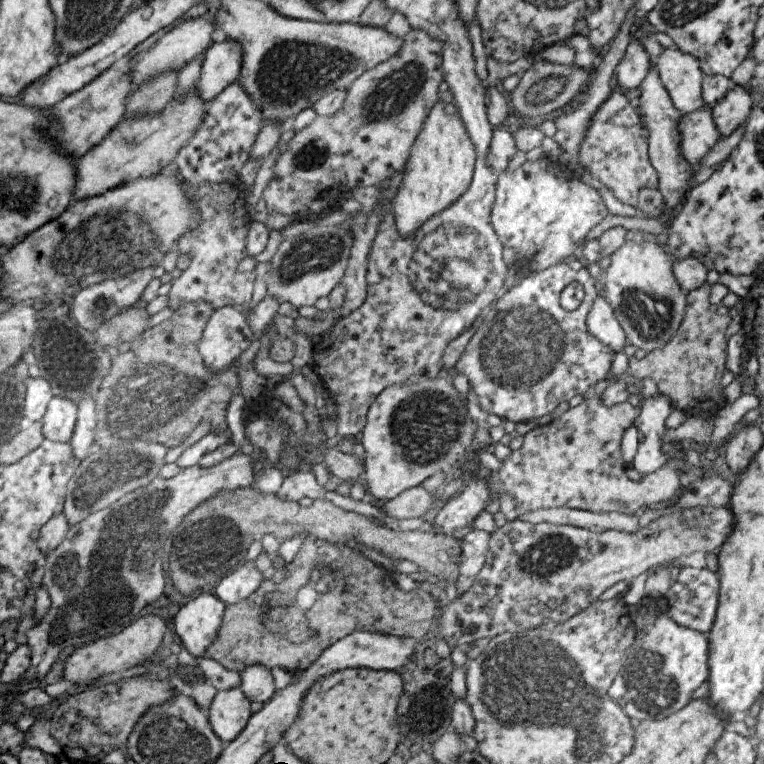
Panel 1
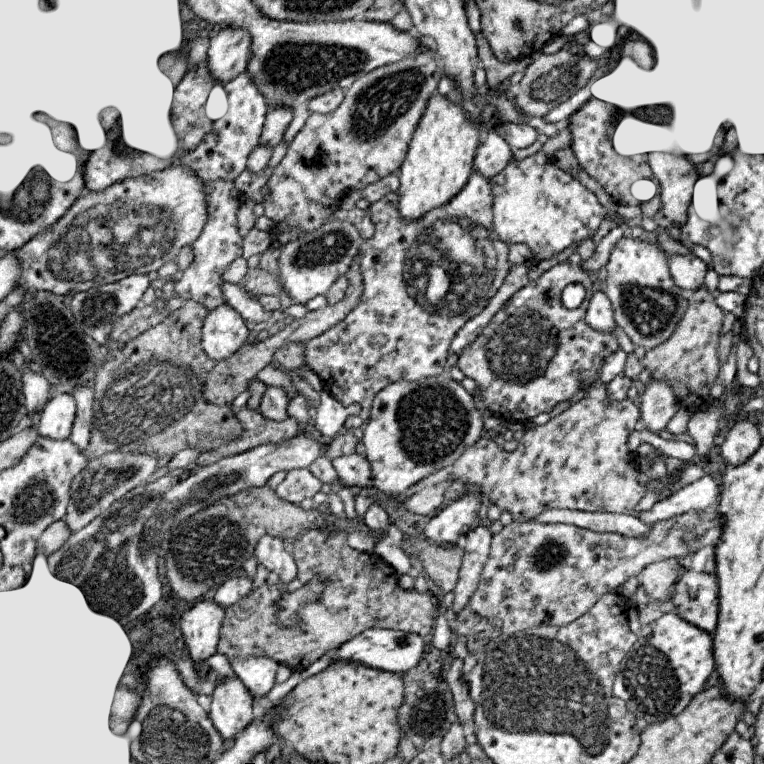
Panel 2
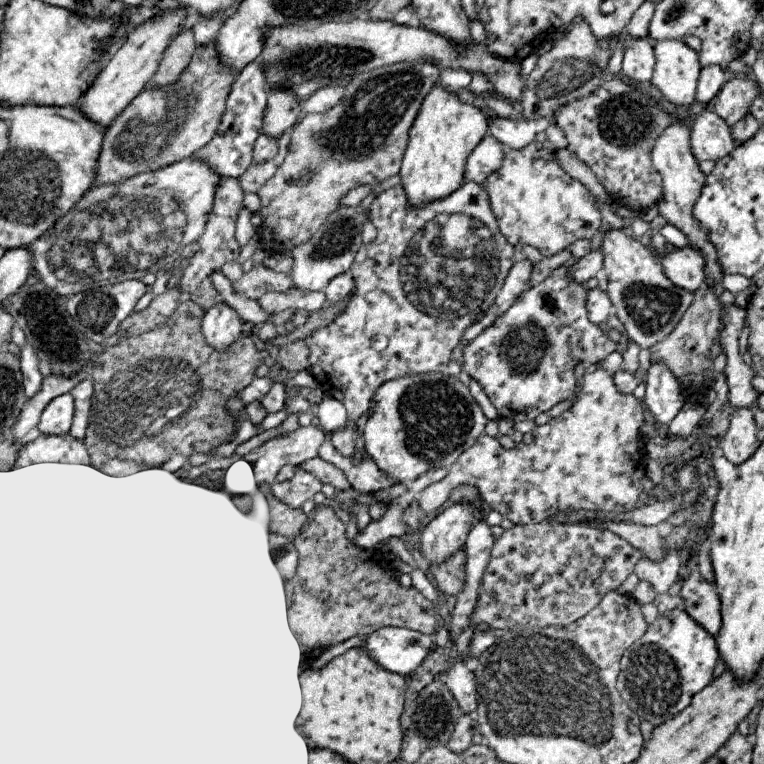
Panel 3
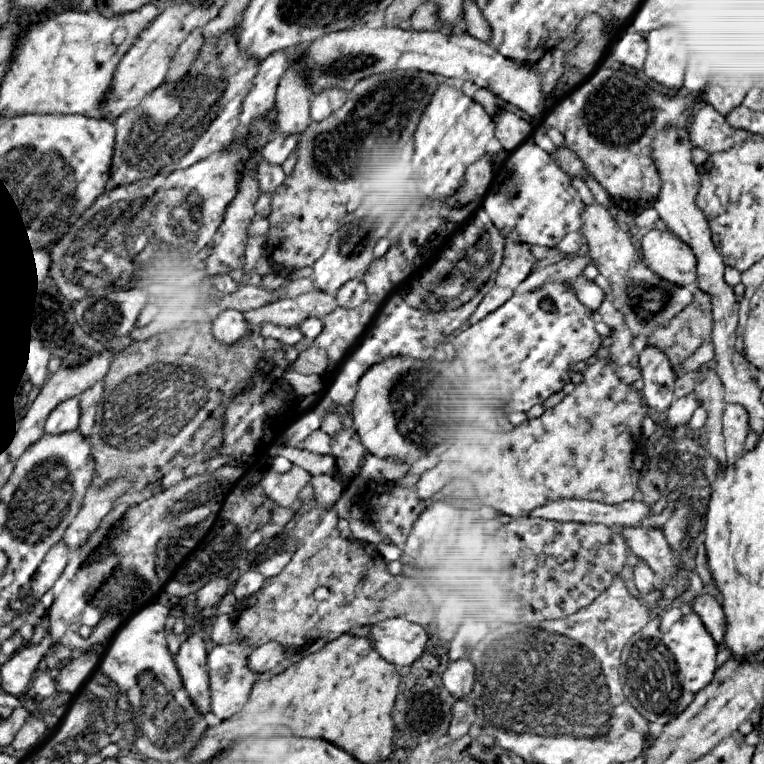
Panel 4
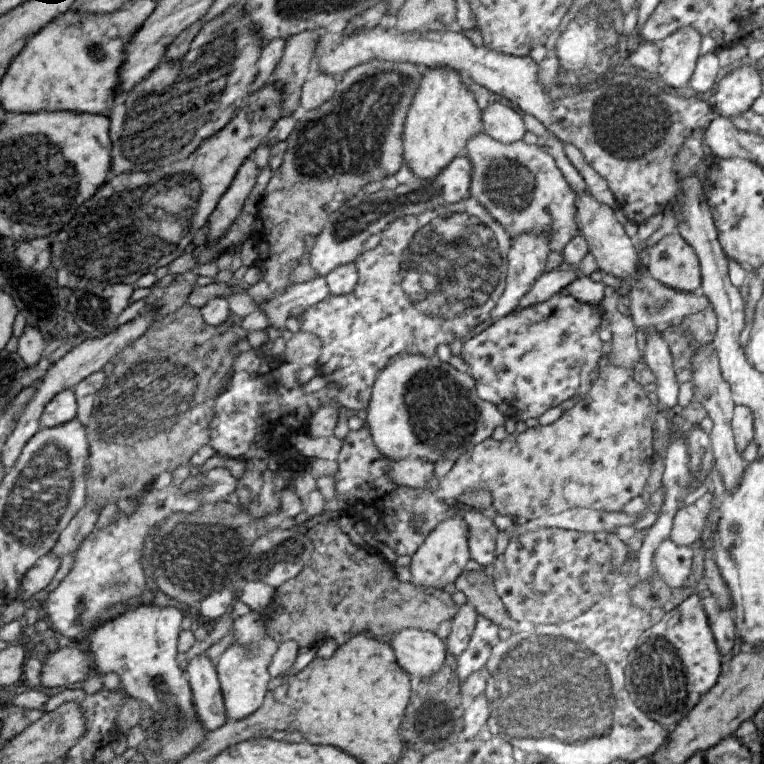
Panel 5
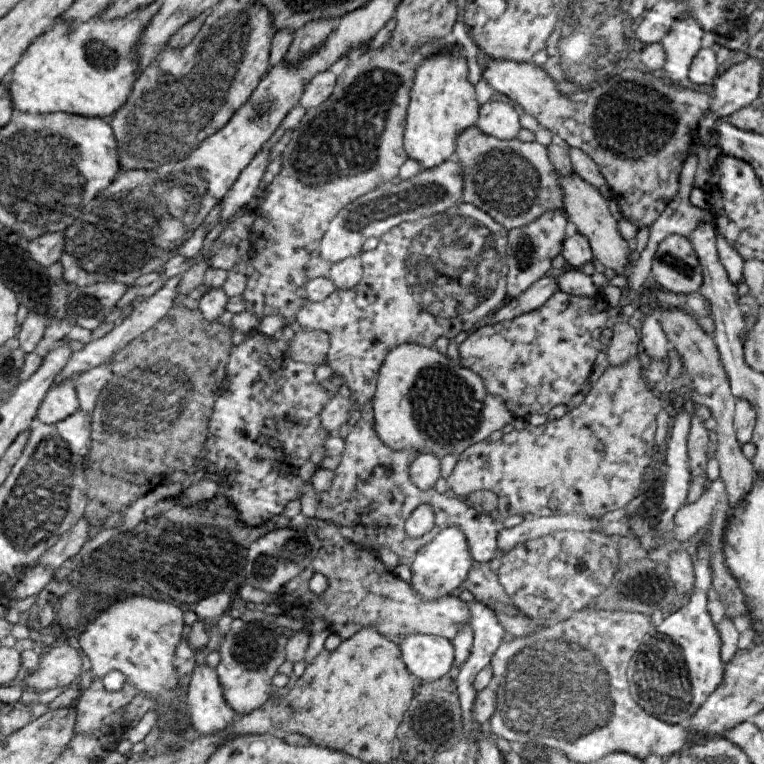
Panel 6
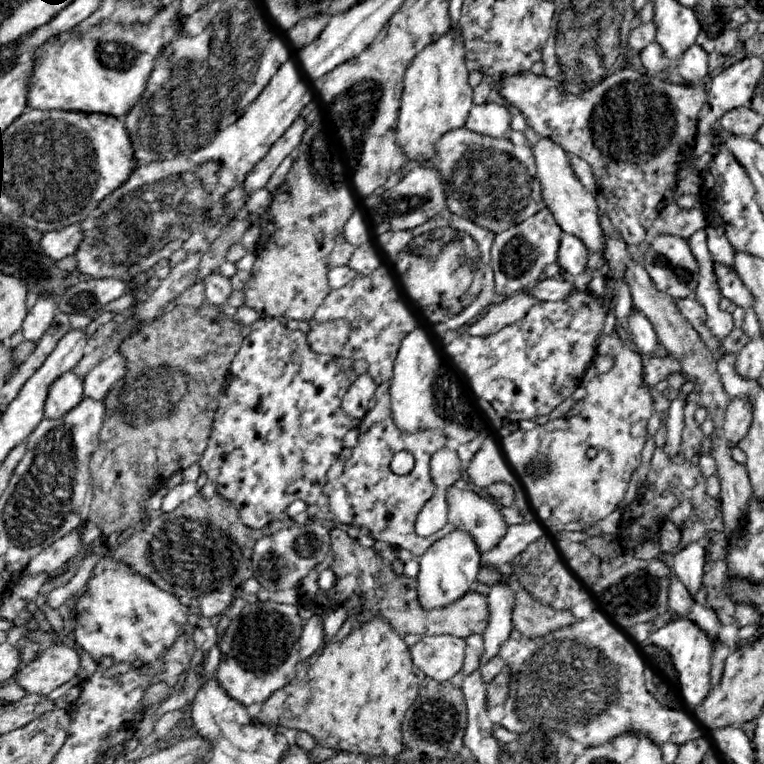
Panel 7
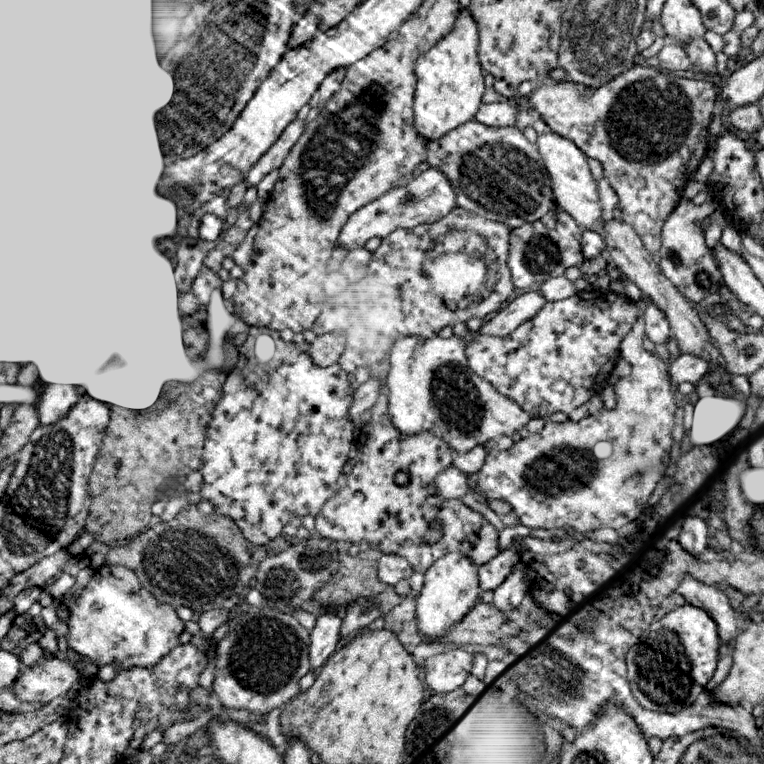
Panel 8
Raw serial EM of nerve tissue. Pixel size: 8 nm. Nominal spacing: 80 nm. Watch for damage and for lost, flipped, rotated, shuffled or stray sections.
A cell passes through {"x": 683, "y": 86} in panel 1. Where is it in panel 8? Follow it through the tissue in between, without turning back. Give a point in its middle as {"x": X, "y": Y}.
{"x": 681, "y": 20}

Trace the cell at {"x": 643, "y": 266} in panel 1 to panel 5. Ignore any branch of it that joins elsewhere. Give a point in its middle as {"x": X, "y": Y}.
{"x": 652, "y": 306}

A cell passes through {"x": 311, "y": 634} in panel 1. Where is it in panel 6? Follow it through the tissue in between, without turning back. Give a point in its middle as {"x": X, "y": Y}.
{"x": 361, "y": 593}

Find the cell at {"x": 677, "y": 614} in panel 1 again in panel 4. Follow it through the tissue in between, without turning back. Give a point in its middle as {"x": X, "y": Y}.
{"x": 712, "y": 614}

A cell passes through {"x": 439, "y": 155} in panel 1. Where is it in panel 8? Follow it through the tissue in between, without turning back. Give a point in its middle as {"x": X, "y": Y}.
{"x": 449, "y": 87}

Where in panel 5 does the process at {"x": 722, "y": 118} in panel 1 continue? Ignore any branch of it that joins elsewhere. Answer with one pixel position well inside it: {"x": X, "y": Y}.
{"x": 736, "y": 93}

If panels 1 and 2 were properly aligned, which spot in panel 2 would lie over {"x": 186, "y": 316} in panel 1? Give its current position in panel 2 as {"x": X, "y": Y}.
{"x": 186, "y": 316}

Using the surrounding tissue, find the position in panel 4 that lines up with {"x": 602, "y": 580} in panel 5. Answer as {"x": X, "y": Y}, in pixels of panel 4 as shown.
{"x": 596, "y": 575}

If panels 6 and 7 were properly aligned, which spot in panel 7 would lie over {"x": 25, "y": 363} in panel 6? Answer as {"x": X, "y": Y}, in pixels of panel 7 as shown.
{"x": 29, "y": 360}

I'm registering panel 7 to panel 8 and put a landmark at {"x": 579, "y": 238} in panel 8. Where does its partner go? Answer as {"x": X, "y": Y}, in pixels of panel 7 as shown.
{"x": 564, "y": 238}

